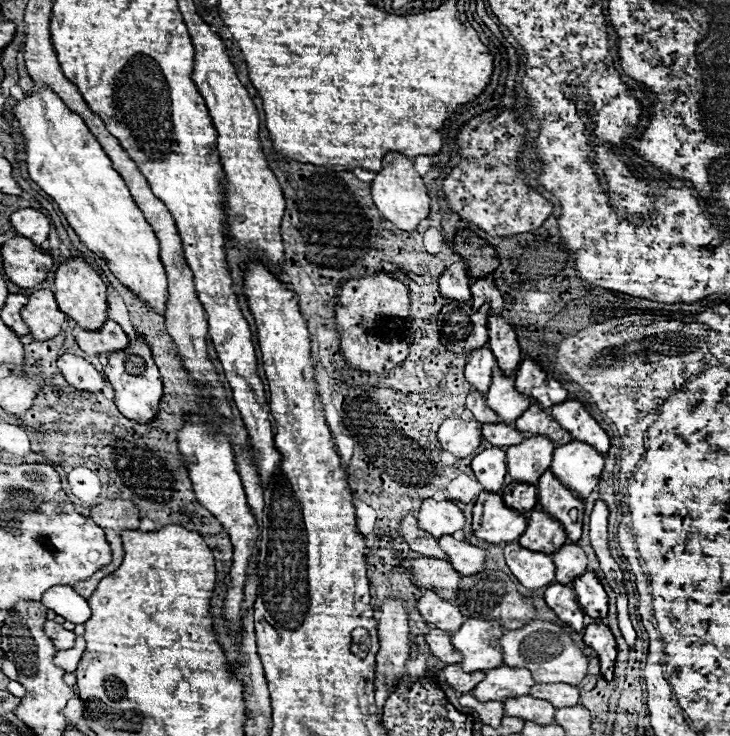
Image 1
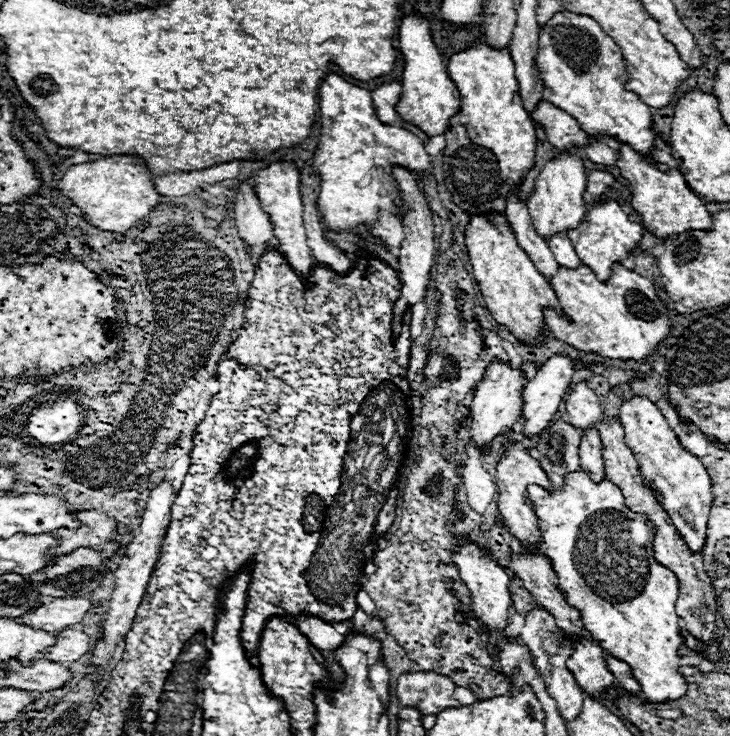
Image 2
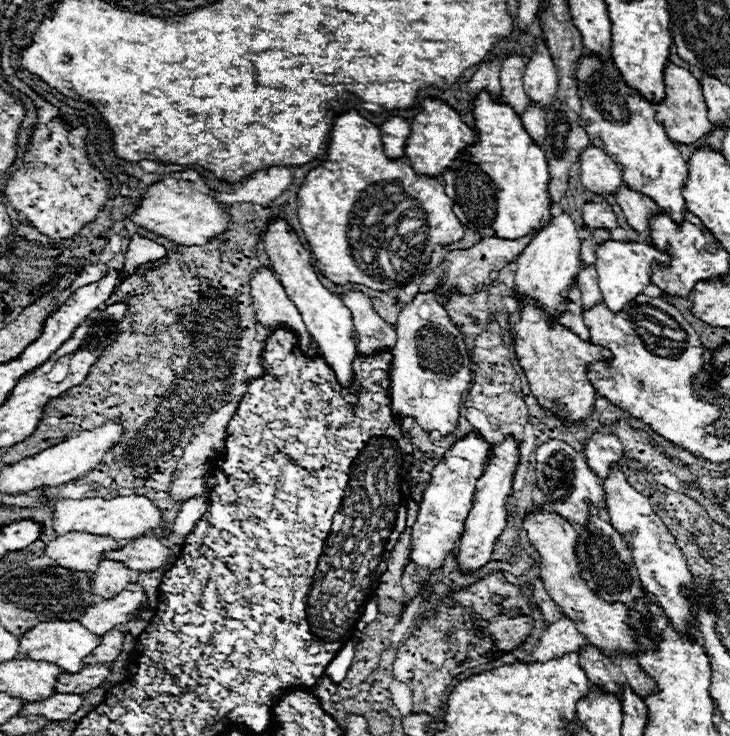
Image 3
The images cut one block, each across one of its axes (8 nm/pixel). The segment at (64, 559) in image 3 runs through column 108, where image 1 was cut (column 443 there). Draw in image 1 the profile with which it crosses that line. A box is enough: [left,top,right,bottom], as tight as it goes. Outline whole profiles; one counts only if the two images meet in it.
[438,536,486,576]

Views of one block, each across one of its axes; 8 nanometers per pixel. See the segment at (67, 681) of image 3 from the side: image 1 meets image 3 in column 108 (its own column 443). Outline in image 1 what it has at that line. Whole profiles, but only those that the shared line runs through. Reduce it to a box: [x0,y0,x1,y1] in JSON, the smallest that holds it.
[442,666,484,694]

